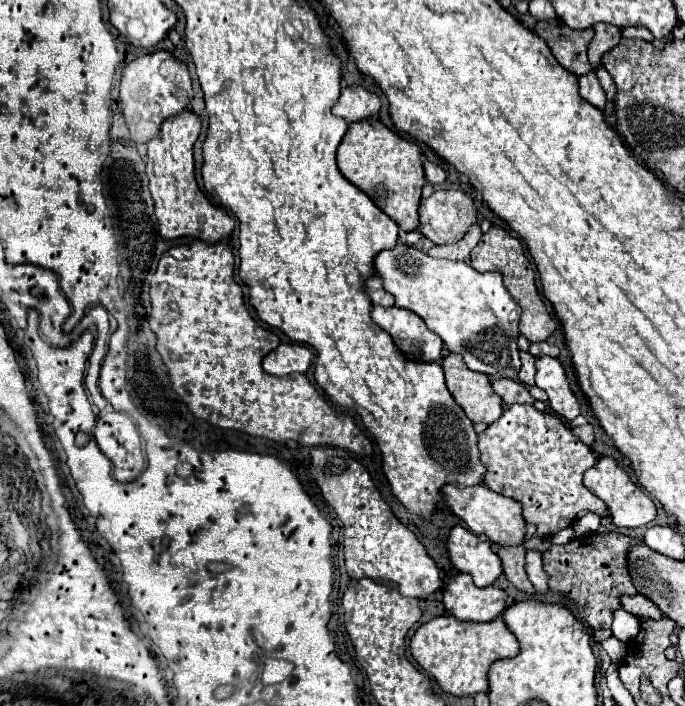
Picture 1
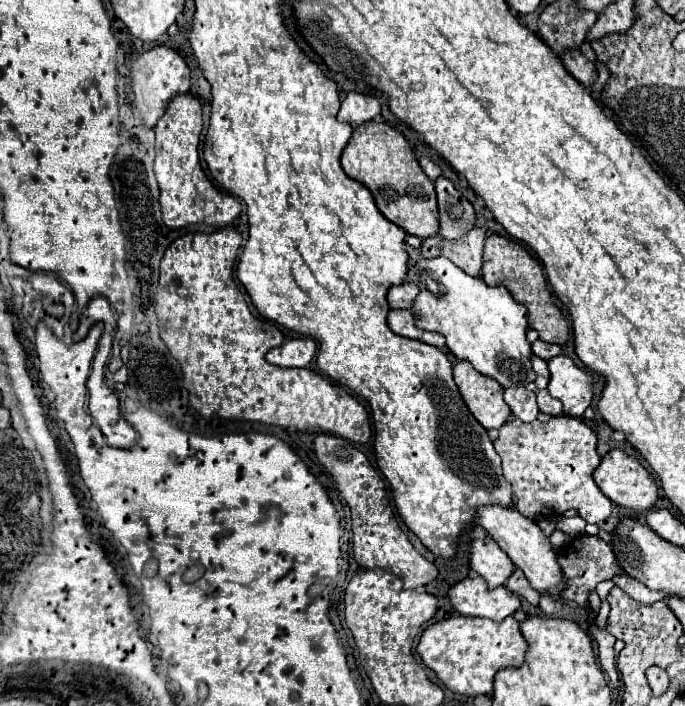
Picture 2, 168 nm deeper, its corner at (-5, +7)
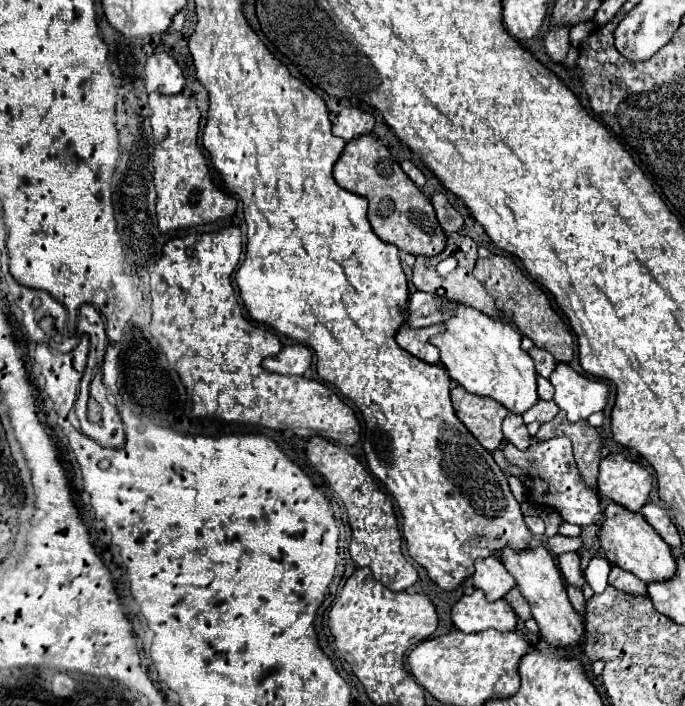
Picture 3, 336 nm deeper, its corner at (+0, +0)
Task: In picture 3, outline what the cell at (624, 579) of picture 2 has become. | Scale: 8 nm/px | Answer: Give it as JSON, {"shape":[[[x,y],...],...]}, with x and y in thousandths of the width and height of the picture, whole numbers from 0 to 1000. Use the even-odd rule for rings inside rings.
{"shape":[[[892,802],[889,827],[892,827],[895,833],[909,836],[909,839],[918,839],[918,841],[933,841],[933,844],[942,844],[942,841],[945,841],[942,824],[933,822],[927,813],[912,810],[912,807],[904,805],[904,802]]]}

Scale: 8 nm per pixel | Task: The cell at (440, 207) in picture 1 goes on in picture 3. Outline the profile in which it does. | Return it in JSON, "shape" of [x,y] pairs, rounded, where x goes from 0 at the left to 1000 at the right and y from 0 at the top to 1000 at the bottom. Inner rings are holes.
{"shape":[[[632,275],[629,289],[632,289],[635,300],[638,300],[638,312],[647,320],[650,331],[661,331],[661,329],[670,329],[676,323],[673,303],[653,286],[653,280],[647,275]]]}

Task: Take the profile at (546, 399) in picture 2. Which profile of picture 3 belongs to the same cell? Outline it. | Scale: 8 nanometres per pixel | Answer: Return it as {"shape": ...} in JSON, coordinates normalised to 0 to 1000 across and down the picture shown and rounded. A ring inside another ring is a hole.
{"shape":[[[787,567],[775,581],[769,581],[766,586],[764,586],[764,598],[766,601],[775,601],[775,598],[804,598],[810,589],[813,589],[813,584],[816,584],[816,575],[804,567],[804,569],[796,569],[796,567]]]}

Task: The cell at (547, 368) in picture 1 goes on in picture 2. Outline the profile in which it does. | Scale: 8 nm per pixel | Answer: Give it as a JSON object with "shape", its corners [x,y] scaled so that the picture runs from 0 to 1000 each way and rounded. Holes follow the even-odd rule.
{"shape":[[[826,503],[806,506],[806,511],[800,511],[800,525],[803,559],[820,568],[823,585],[835,591],[850,591],[864,568],[867,537],[853,523],[844,523],[838,511]]]}

